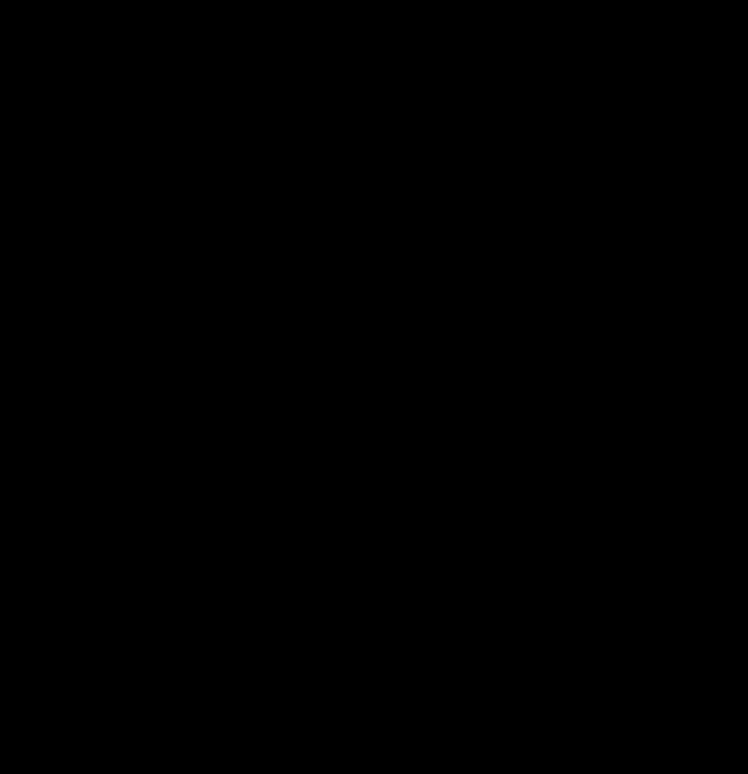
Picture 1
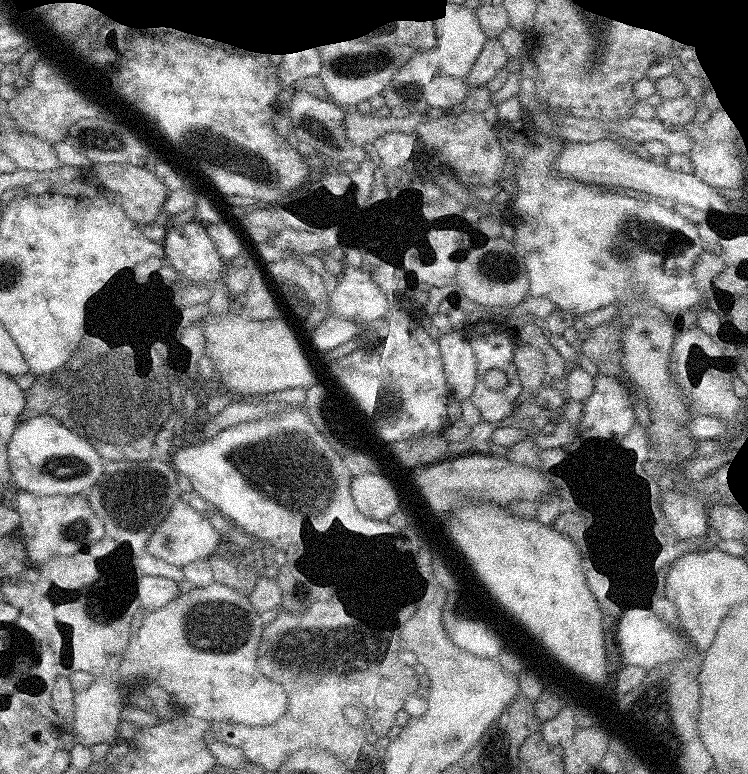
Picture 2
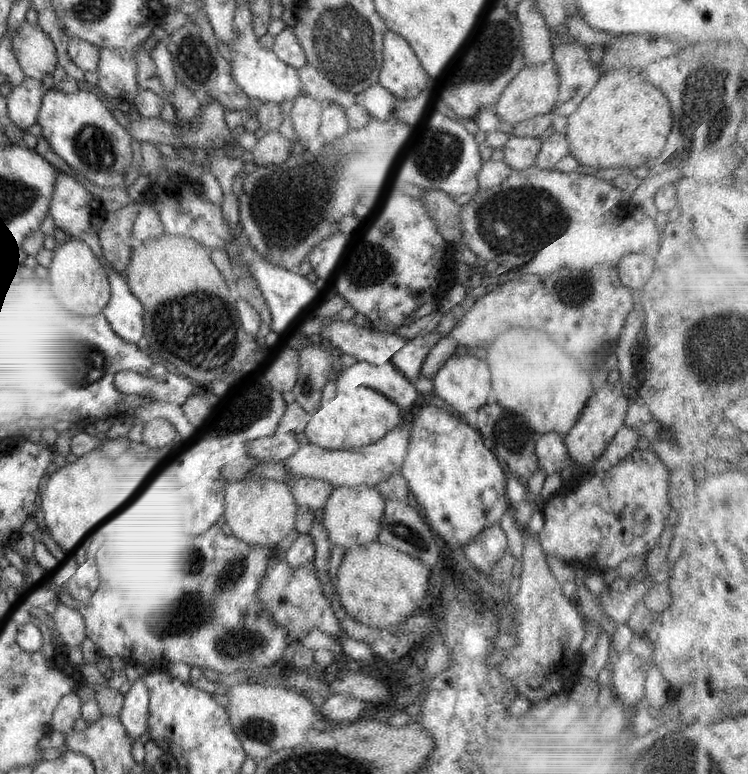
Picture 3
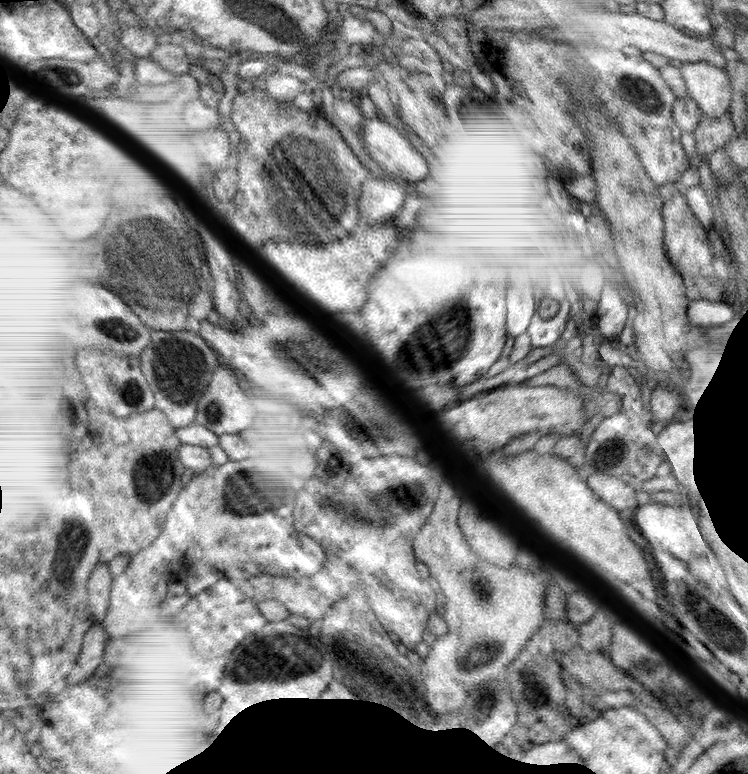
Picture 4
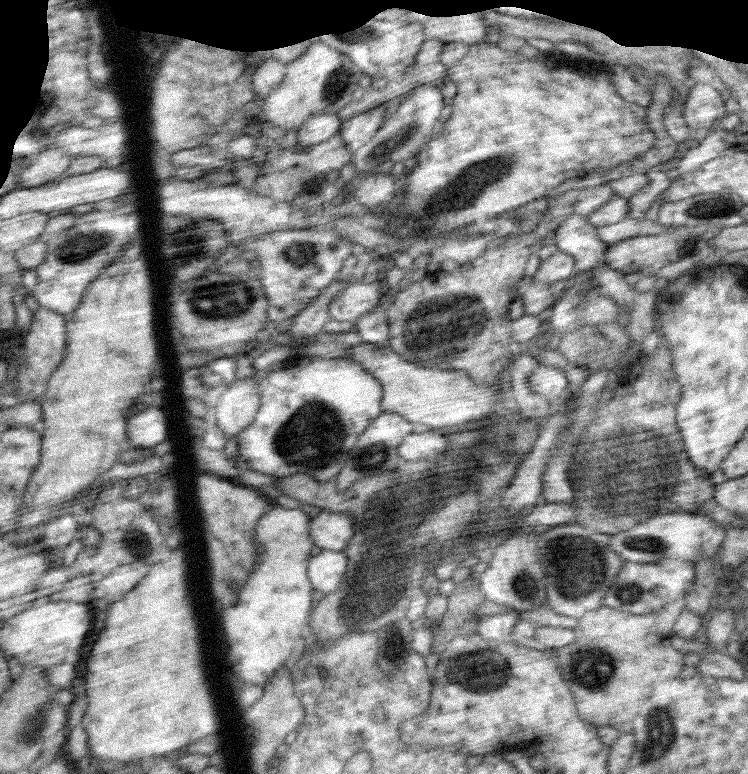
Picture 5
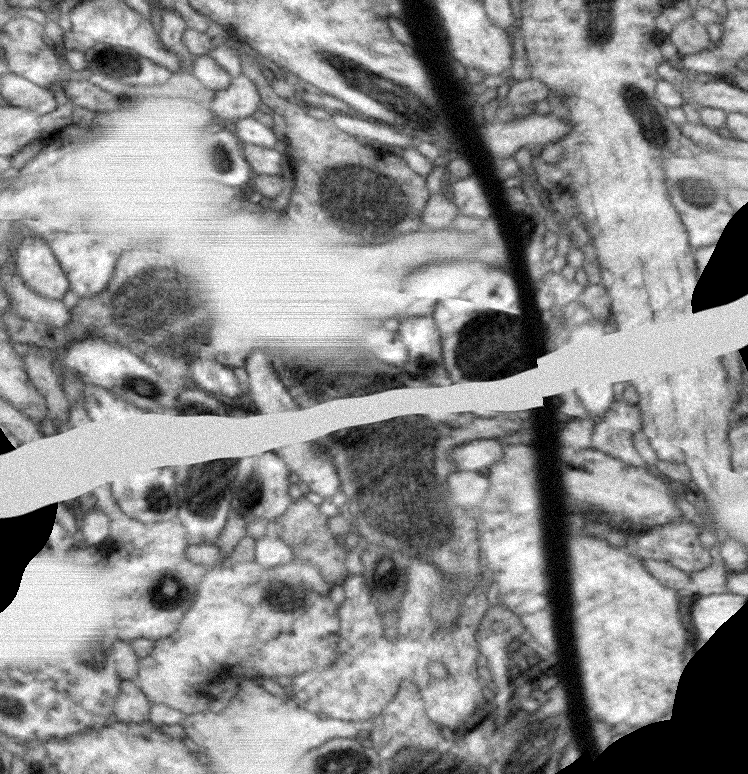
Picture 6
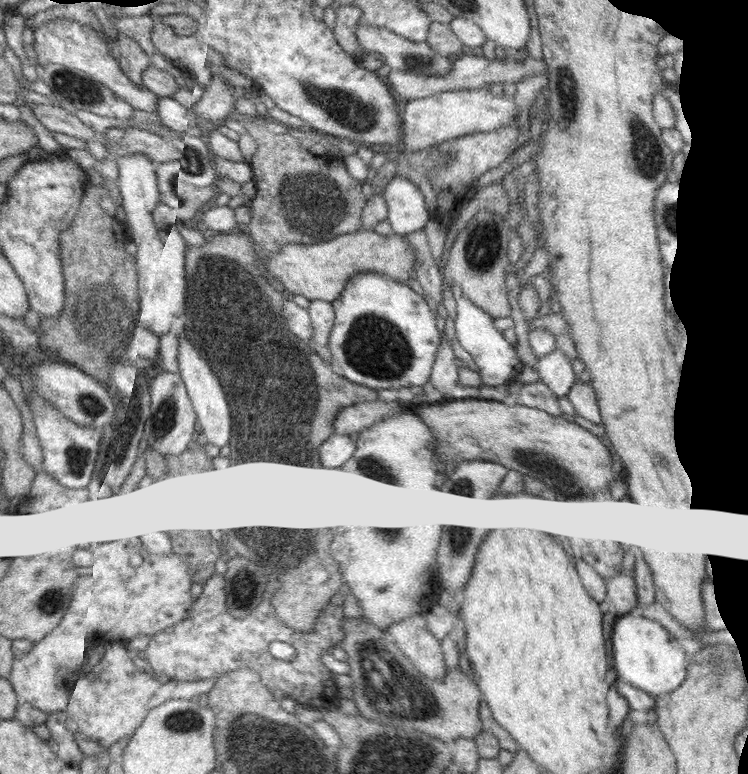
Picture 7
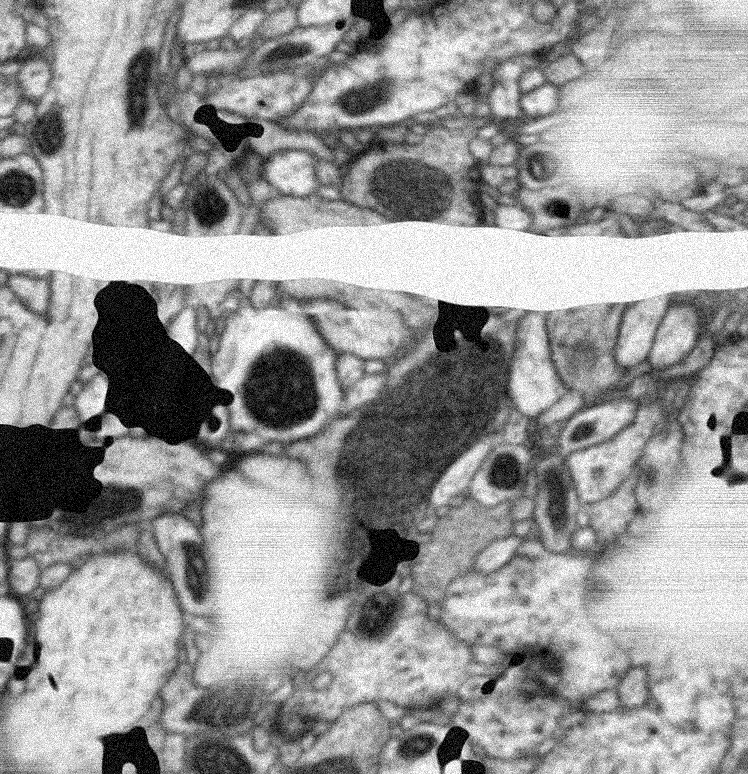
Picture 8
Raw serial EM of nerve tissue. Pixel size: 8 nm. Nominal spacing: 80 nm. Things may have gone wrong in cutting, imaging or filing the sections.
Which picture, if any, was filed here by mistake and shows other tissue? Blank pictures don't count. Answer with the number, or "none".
3

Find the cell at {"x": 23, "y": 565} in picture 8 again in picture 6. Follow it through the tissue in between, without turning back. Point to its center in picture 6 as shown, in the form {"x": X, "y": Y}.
{"x": 710, "y": 581}

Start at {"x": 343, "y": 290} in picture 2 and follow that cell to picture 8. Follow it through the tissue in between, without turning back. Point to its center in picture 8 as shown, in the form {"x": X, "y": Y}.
{"x": 291, "y": 173}

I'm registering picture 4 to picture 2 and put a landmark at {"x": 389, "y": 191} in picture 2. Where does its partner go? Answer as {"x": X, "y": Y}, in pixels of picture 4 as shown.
{"x": 386, "y": 26}

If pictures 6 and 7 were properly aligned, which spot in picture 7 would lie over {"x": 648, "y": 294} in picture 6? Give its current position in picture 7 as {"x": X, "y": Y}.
{"x": 613, "y": 322}

